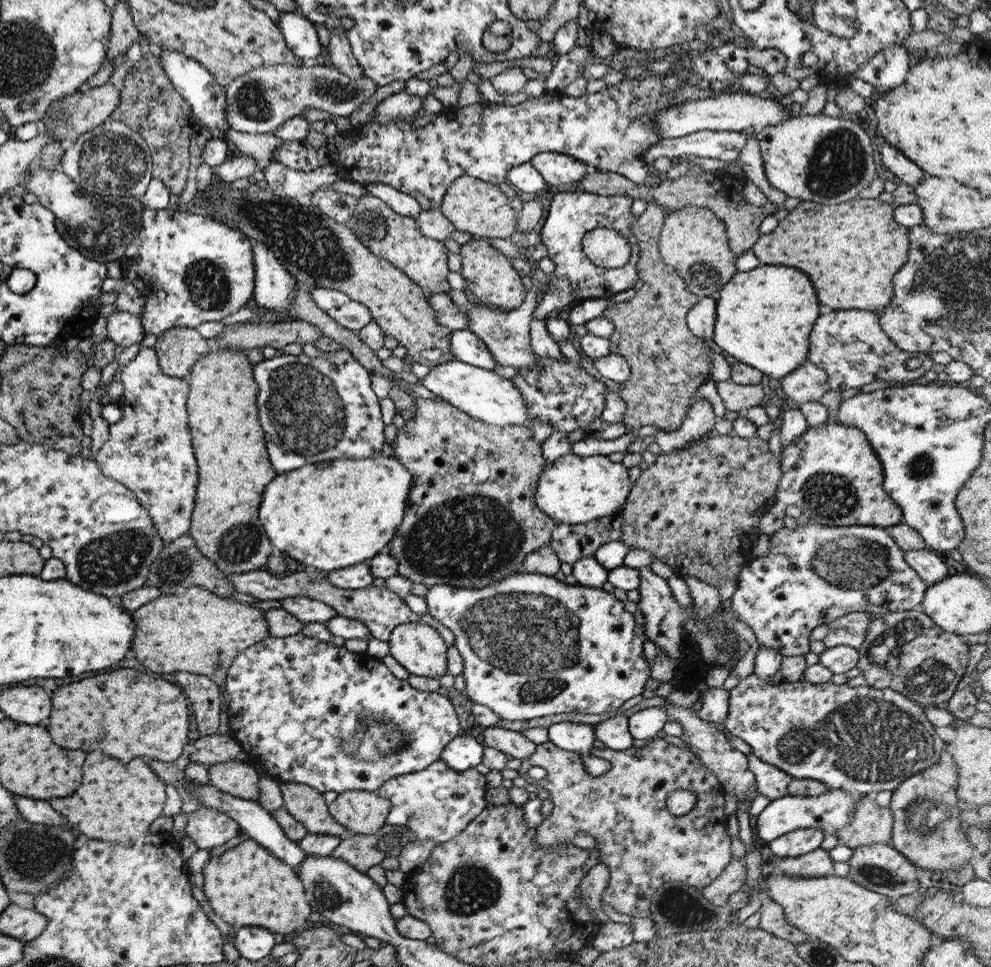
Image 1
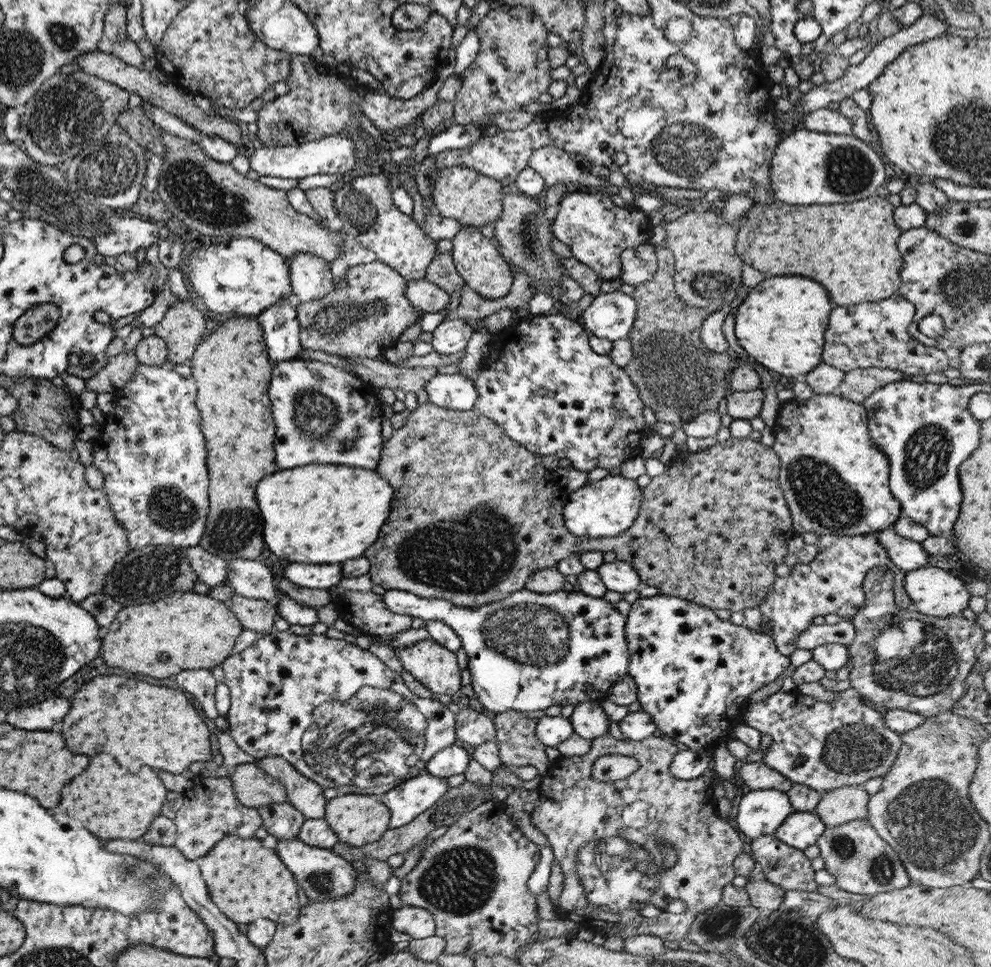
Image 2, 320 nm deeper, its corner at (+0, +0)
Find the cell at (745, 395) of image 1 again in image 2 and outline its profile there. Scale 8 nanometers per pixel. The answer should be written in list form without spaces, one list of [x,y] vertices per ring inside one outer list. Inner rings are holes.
[[[761,389],[746,392],[729,391],[725,396],[721,412],[731,419],[747,420],[759,416],[764,395]]]

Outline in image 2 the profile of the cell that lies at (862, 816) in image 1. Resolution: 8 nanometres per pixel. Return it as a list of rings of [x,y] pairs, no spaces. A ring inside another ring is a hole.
[[[860,785],[837,787],[822,793],[813,812],[825,827],[866,820],[869,795]]]

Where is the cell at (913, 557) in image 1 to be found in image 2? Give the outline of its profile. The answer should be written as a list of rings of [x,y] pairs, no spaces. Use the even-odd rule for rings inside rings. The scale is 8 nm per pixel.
[[[892,530],[879,531],[876,539],[885,549],[889,560],[903,572],[909,572],[927,564],[926,552],[915,541],[901,538]]]

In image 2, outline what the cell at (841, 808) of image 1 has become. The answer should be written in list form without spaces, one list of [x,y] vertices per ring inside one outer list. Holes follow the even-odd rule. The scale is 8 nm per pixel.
[[[775,789],[750,790],[741,796],[737,804],[735,824],[737,824],[739,834],[743,834],[747,839],[752,839],[756,836],[773,834],[783,819],[792,812],[793,808],[784,792]]]

